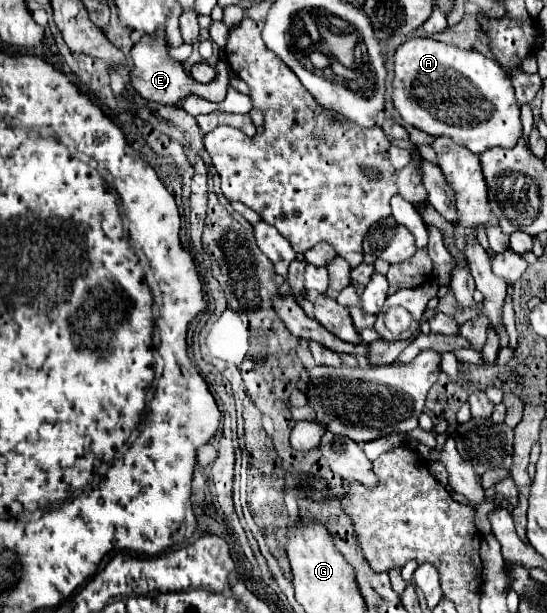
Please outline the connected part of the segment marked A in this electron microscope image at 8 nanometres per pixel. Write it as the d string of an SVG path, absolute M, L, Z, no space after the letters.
M410 39L402 43L394 55L392 99L404 123L418 127L432 137L450 137L476 155L492 147L512 149L522 137L520 105L514 97L510 75L498 65L498 61L488 59L478 51L462 51L454 45L434 39Z

